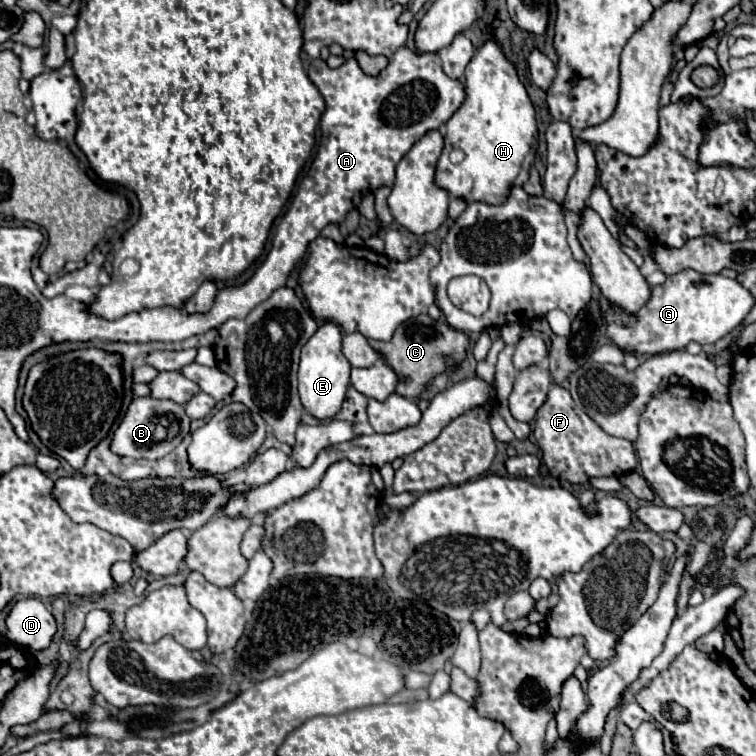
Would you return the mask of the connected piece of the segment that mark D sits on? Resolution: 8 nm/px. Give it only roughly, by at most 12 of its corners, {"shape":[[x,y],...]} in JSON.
{"shape":[[39,598],[13,604],[7,640],[25,652],[45,650],[57,632]]}

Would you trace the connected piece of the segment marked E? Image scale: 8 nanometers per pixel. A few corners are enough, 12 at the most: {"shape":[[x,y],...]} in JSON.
{"shape":[[325,320],[301,350],[299,396],[333,418],[349,388],[341,328]]}

